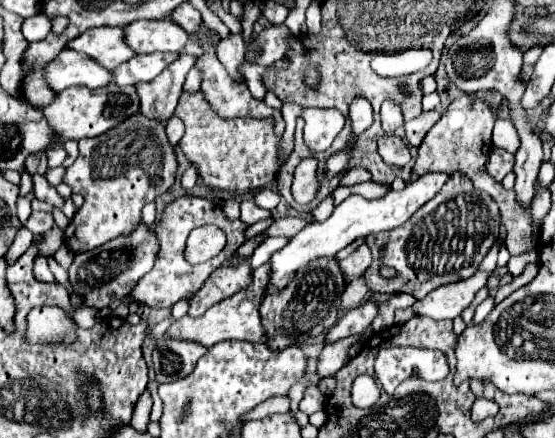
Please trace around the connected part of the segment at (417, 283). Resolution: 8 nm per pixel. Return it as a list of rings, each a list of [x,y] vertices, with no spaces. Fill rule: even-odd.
[[[451,174],[441,192],[419,208],[409,222],[381,234],[369,234],[367,246],[373,252],[373,264],[365,272],[365,282],[371,292],[407,292],[417,300],[425,298],[433,288],[453,284],[473,276],[497,234],[501,232],[499,210],[487,192],[475,190],[463,174]],[[381,246],[383,264],[393,268],[395,278],[381,278]]]

